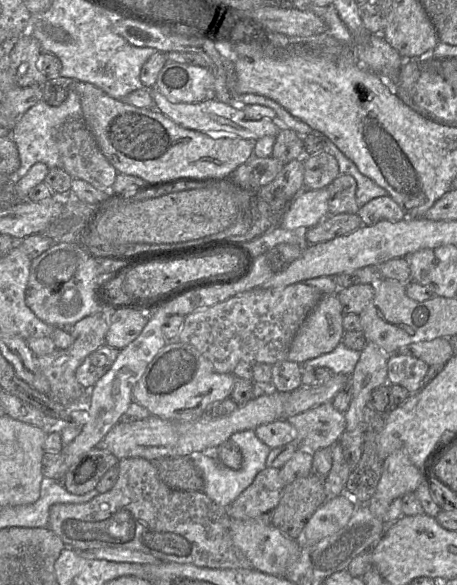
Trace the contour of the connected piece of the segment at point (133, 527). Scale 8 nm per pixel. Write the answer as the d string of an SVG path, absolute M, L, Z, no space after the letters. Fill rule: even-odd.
M140 457L124 458L117 464L118 477L114 486L86 503L56 503L49 509L50 529L66 548L84 551L101 547L117 547L141 551L163 562L192 564L211 569L249 569L250 561L233 543L227 510L203 492L170 488L159 477L155 463Z

